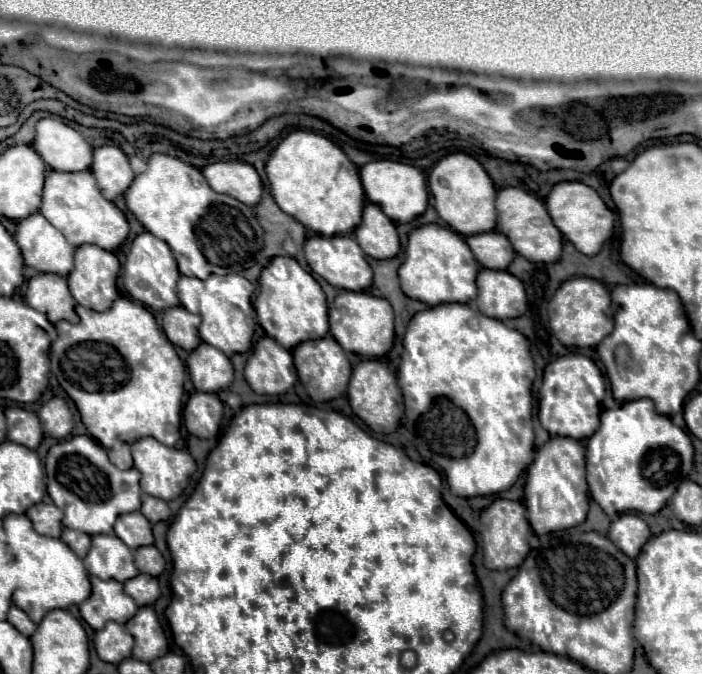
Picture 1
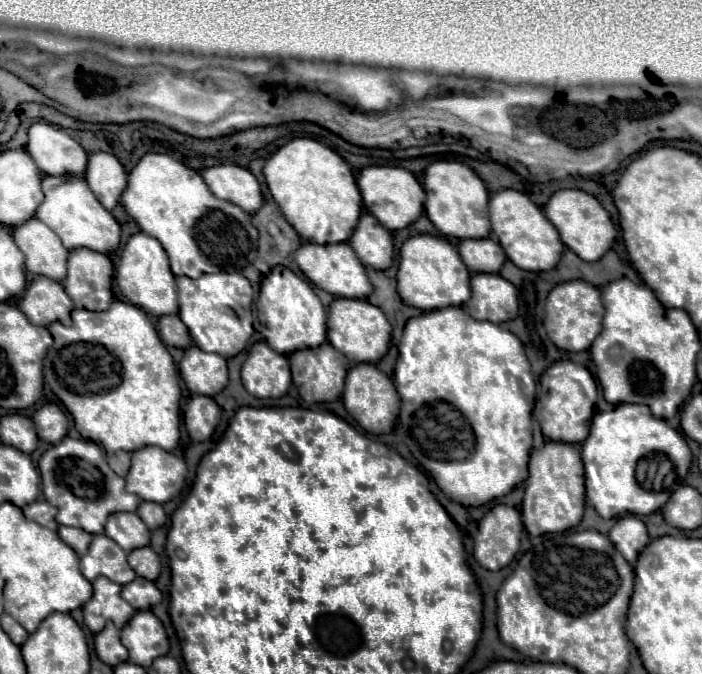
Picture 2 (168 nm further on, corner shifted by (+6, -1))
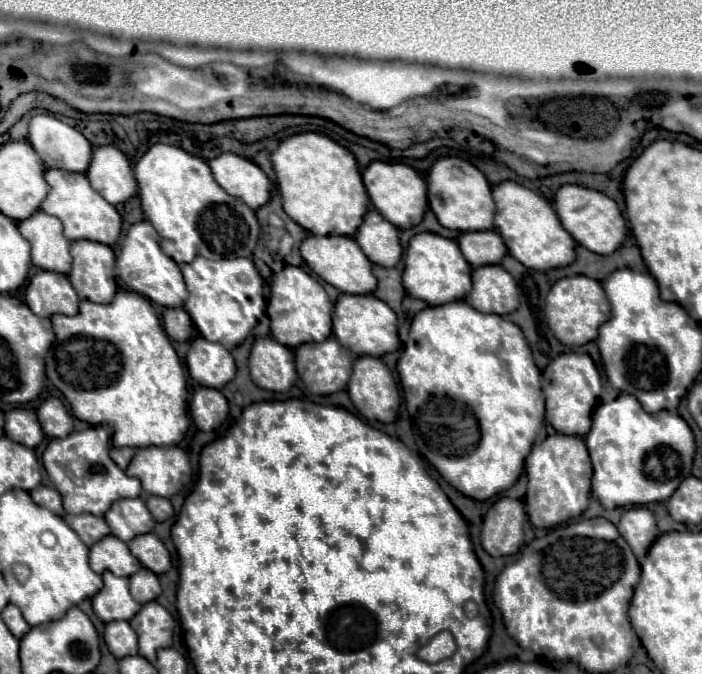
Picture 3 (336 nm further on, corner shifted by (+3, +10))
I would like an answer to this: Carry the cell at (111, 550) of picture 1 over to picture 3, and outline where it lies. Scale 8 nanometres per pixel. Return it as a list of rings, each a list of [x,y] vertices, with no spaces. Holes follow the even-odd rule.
[[[103,537],[103,541],[97,541],[89,551],[89,565],[95,573],[111,571],[115,575],[131,577],[141,569],[141,563],[131,555],[127,549],[127,543],[119,541],[117,537]]]

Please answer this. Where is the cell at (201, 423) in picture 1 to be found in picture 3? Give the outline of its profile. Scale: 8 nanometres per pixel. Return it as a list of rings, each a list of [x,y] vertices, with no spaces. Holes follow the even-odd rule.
[[[201,387],[189,403],[189,413],[201,431],[213,431],[227,419],[229,405],[221,391]]]

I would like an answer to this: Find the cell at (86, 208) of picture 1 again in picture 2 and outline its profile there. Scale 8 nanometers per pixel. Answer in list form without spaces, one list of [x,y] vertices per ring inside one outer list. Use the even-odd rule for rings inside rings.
[[[44,176],[42,178],[44,200],[36,210],[36,218],[52,228],[68,250],[90,248],[96,252],[114,252],[120,244],[120,224],[116,218],[96,200],[82,176]]]

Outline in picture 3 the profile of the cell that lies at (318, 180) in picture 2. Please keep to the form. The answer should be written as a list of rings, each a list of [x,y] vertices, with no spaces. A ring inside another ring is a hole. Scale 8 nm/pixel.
[[[299,133],[285,139],[271,153],[271,161],[283,197],[283,209],[295,223],[313,235],[355,235],[367,213],[369,197],[351,151],[325,135]]]

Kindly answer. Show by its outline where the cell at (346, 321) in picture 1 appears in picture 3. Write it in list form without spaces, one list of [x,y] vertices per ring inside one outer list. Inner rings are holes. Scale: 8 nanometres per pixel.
[[[339,295],[333,309],[333,335],[345,349],[355,355],[383,357],[385,353],[393,353],[399,347],[397,315],[387,303],[373,295]]]

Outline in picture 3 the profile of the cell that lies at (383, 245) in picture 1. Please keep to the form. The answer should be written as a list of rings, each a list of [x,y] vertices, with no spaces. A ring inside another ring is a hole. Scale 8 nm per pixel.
[[[375,209],[367,213],[363,225],[355,233],[355,241],[369,261],[381,267],[395,267],[403,253],[399,245],[399,229]]]

